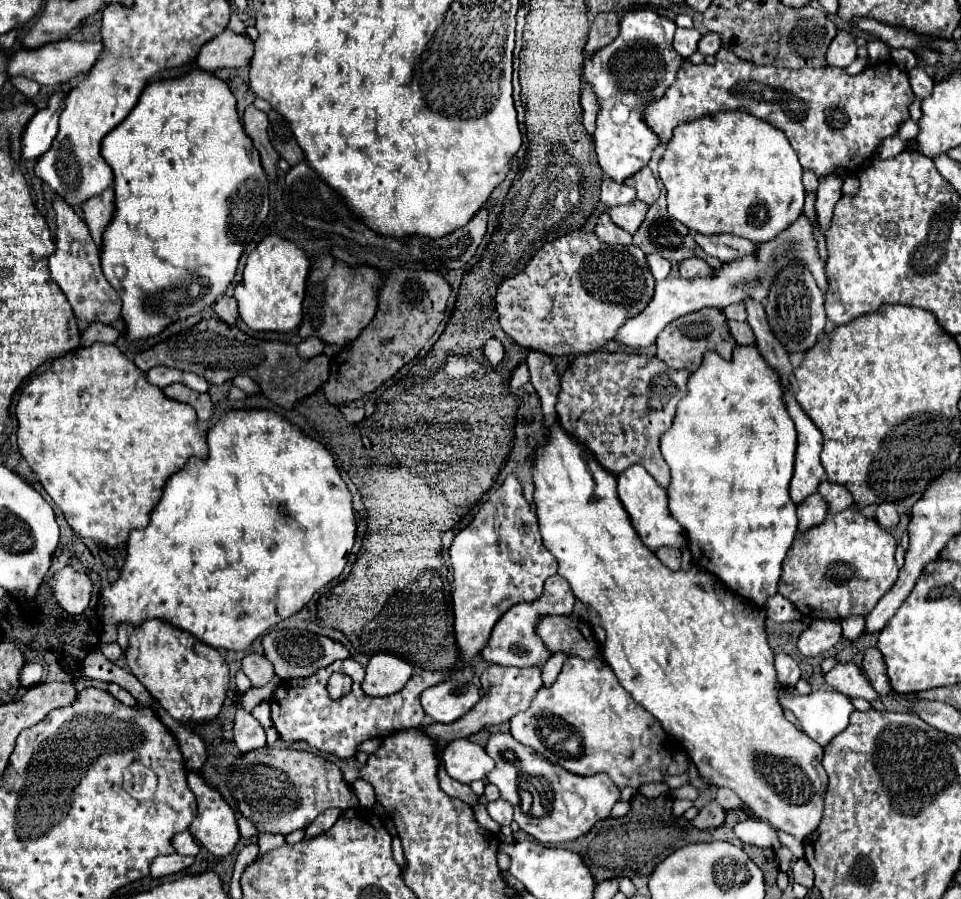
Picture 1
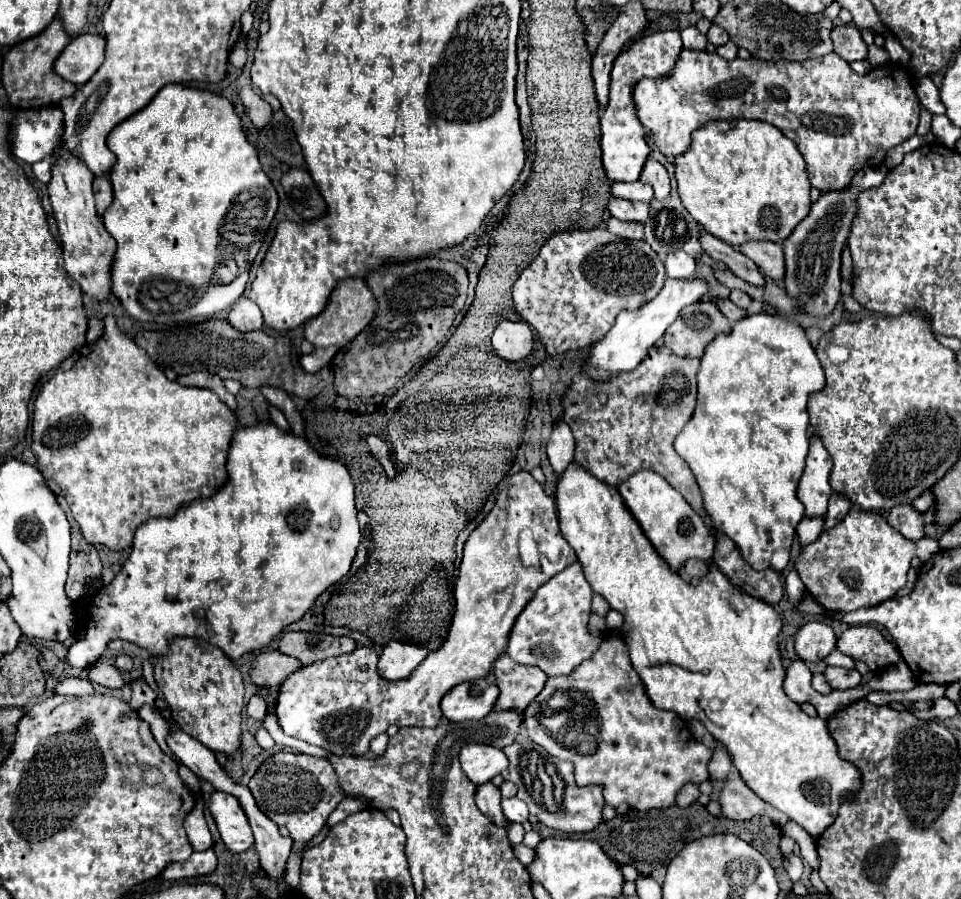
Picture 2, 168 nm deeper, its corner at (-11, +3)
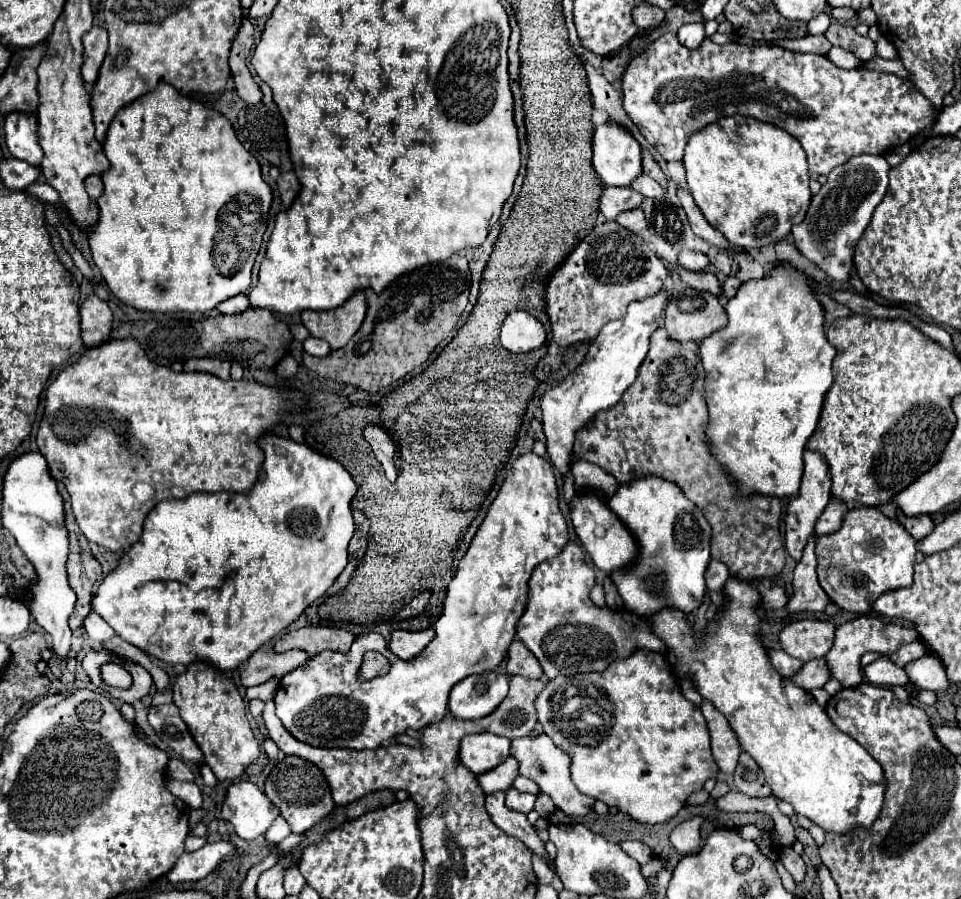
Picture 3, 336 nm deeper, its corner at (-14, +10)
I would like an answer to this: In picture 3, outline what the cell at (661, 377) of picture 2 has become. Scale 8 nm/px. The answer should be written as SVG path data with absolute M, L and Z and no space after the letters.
M660 327L660 331L652 335L650 351L642 361L638 377L630 385L630 389L614 407L594 415L594 419L576 433L574 455L590 463L596 463L606 473L610 473L618 483L628 483L648 473L662 475L664 479L674 481L684 489L686 497L692 499L692 503L696 503L704 511L708 523L712 525L712 559L722 561L732 577L746 583L752 583L756 579L776 579L780 577L786 563L786 551L778 529L782 505L776 497L736 499L734 485L728 481L722 467L718 467L718 463L710 459L708 449L702 443L706 419L708 411L704 401L704 367L700 363L698 345L694 341L678 343L670 339L668 333Z

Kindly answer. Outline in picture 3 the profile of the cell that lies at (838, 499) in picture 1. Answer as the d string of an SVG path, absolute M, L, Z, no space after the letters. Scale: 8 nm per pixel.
M830 497L830 503L826 505L824 513L822 513L822 515L818 517L818 521L816 521L814 533L816 533L816 535L828 535L828 533L838 531L840 525L842 525L842 519L844 519L844 515L846 515L846 511L848 511L848 505L846 505L842 499Z

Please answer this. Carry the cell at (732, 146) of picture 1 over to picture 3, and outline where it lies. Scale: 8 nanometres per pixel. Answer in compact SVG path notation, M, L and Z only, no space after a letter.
M744 115L722 117L690 135L682 163L686 169L688 189L702 215L712 227L722 231L734 247L756 249L786 239L792 225L802 223L808 211L812 195L806 153L798 147L798 141L792 135L786 135L786 131L766 121Z

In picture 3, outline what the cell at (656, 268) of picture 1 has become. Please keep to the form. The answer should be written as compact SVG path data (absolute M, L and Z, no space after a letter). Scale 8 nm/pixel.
M682 251L678 255L678 263L688 269L688 271L702 271L710 265L710 259L706 259L706 255L702 255L700 251Z

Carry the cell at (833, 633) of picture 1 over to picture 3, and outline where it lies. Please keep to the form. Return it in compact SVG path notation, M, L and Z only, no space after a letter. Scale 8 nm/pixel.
M800 619L784 627L780 633L780 643L784 645L784 651L796 659L810 661L824 657L834 639L836 625L832 621L820 621L820 619Z

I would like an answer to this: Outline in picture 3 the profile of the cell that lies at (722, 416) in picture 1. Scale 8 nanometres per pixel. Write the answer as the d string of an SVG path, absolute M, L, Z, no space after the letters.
M780 263L768 277L742 283L738 295L726 303L726 313L726 329L700 343L702 365L708 371L704 385L710 415L704 431L708 451L722 465L728 479L738 485L738 497L754 493L778 499L796 497L806 441L816 429L822 399L832 385L830 365L836 349L824 335L824 309L812 295L810 279L788 263Z

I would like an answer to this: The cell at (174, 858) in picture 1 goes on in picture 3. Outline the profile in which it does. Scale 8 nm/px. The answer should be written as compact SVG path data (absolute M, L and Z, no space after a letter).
M218 841L218 843L208 843L202 849L194 851L194 853L184 853L176 865L170 869L168 879L172 883L182 883L182 881L198 881L208 877L218 861L226 855L232 855L234 847L226 841Z

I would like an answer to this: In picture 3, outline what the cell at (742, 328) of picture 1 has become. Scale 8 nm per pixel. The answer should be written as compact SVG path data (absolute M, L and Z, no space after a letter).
M666 263L666 267L672 267L690 287L694 287L698 291L708 291L718 299L724 297L722 295L722 285L718 283L718 277L712 271L686 271L686 269L678 267L678 263L676 265L668 265Z

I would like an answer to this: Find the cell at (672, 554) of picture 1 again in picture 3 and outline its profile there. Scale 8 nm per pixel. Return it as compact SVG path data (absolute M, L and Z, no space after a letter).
M712 559L708 563L708 569L706 569L704 577L706 577L706 587L712 593L720 593L722 587L724 587L724 583L726 583L726 579L730 577L730 573L728 573L728 567L724 567L722 563L718 563L716 559Z

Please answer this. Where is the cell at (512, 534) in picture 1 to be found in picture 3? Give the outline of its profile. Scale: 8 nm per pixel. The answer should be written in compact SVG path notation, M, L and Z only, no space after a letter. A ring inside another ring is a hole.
M534 453L518 457L510 469L510 475L502 483L498 497L494 499L482 525L478 527L466 555L458 563L456 577L448 585L444 611L434 623L436 637L428 643L428 647L414 659L402 661L396 655L390 655L390 649L380 633L362 633L356 637L348 653L322 651L298 669L284 675L274 697L276 715L296 739L308 745L348 749L376 749L394 735L404 733L408 727L422 729L430 723L442 721L446 715L450 689L470 675L492 671L506 657L506 651L516 635L516 623L526 607L528 579L534 567L552 559L554 555L560 555L568 543L570 533L566 519L558 507L558 487L550 463ZM366 651L382 653L390 661L390 671L382 677L360 681L358 671L362 665L362 655Z

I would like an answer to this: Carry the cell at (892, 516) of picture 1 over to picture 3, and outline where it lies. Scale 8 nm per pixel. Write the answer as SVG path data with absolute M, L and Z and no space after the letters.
M898 509L898 511L896 511L896 519L904 525L904 529L906 529L916 541L922 541L924 537L930 535L930 531L934 531L934 521L930 519L930 515L908 517L908 515L904 515L904 513Z

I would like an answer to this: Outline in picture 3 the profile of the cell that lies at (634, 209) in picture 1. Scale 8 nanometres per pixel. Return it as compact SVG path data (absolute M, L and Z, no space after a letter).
M606 187L600 199L600 213L606 219L616 219L620 213L640 207L644 197L630 187Z

